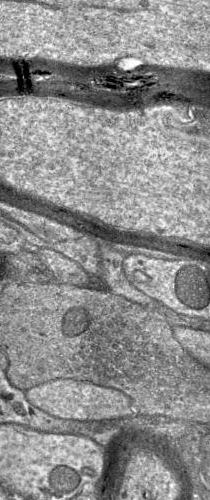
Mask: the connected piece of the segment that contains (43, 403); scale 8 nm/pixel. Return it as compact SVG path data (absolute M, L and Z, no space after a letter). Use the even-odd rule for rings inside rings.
M55 379L25 391L33 406L61 419L101 421L137 415L136 406L124 392L80 379Z

